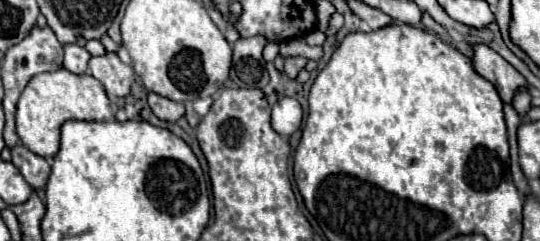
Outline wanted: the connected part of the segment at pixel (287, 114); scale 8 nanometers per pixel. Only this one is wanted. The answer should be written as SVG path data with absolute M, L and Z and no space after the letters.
M279 98L271 112L271 126L281 136L291 136L299 130L303 120L301 104L295 98Z

